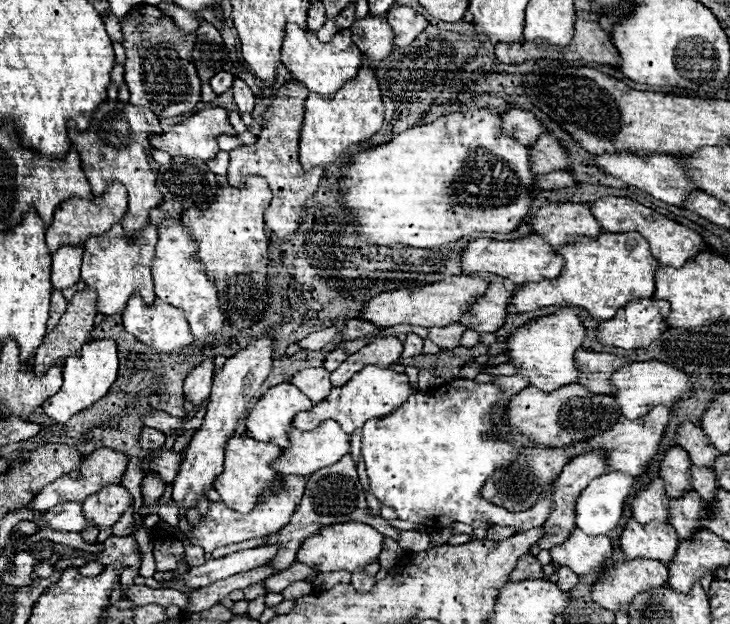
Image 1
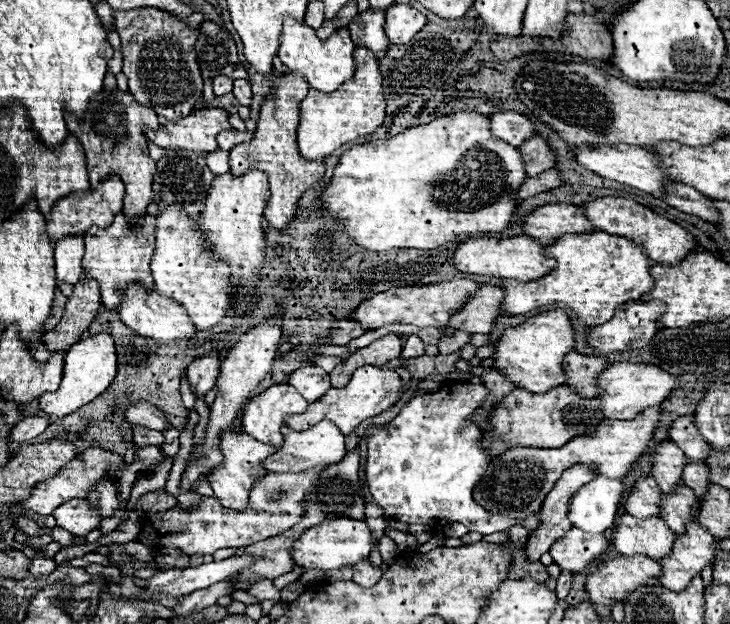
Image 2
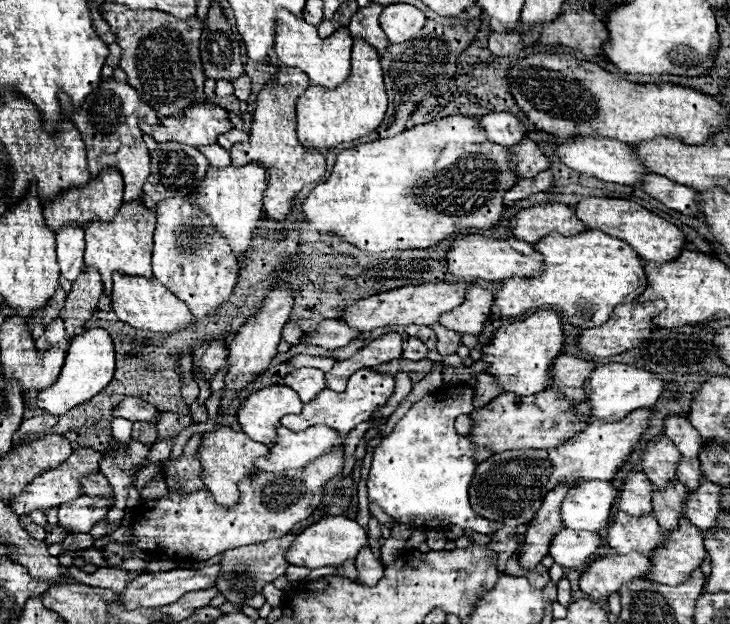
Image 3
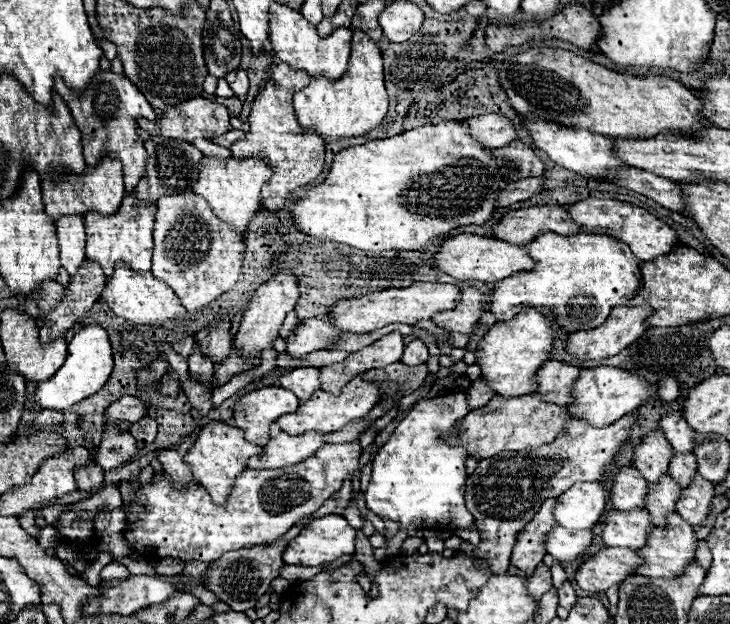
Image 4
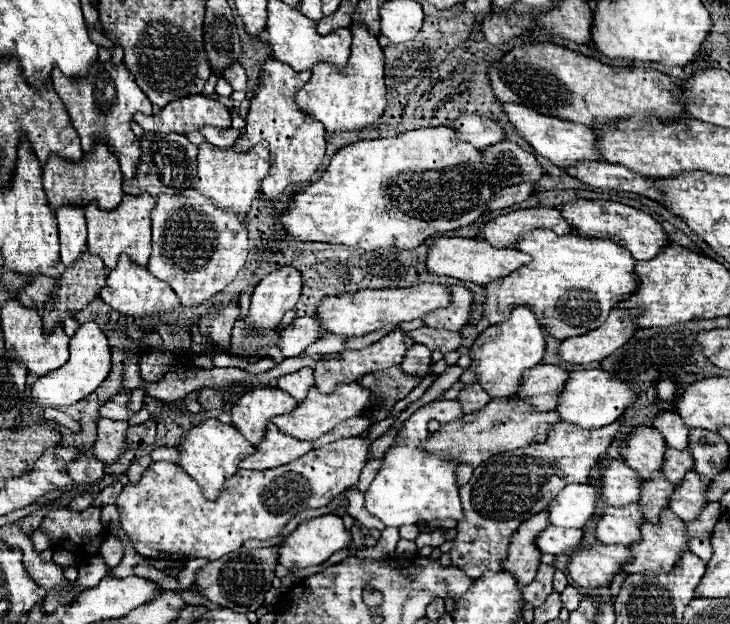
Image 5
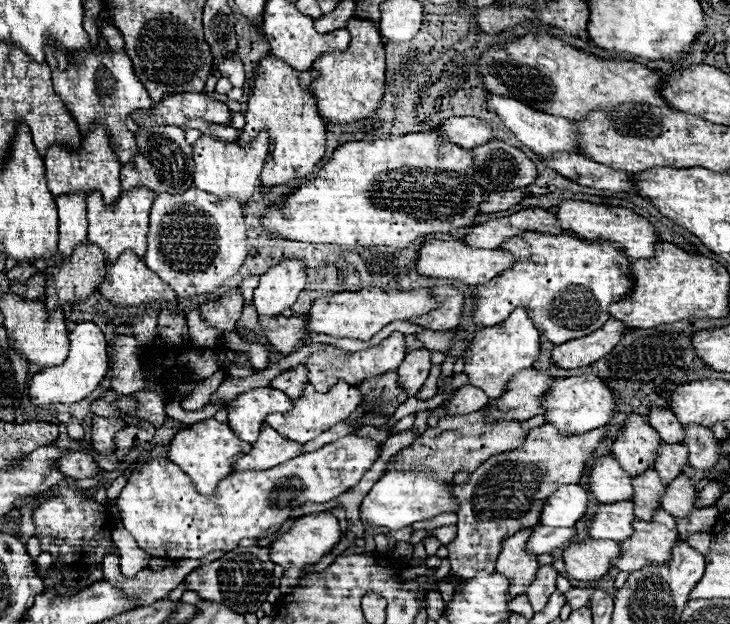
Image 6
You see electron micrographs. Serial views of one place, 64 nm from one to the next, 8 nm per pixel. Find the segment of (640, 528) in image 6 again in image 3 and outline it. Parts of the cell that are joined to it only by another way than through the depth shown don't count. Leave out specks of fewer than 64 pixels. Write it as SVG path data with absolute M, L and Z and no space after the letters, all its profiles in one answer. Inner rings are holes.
M684 518L680 520L680 528L676 532L666 534L666 546L658 548L658 552L650 558L652 570L648 580L666 586L680 586L696 568L700 568L704 558L708 558L704 532Z

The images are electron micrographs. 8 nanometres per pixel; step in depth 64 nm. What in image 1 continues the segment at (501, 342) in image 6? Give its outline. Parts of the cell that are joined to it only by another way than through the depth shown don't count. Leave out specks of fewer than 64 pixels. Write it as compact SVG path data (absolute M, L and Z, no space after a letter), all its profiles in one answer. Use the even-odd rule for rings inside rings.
M562 308L552 316L534 318L516 332L508 336L508 350L510 364L522 366L518 374L530 378L530 386L536 386L544 392L558 390L568 384L576 384L580 378L580 370L574 362L574 352L582 348L586 340L586 326L578 310L574 308Z

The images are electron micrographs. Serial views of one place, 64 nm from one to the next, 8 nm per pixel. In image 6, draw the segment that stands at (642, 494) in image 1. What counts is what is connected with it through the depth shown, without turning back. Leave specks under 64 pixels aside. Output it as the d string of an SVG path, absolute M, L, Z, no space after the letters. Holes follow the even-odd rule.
M600 456L590 472L590 492L602 504L632 500L632 474L628 474L612 456Z

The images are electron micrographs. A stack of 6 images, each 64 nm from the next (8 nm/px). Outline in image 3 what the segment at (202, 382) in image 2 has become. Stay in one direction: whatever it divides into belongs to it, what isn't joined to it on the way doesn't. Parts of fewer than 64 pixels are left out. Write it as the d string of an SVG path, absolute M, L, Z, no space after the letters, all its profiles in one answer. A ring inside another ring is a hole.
M216 340L196 348L196 352L192 354L192 364L208 382L212 382L214 374L226 366L226 356L228 356L226 344L222 340Z

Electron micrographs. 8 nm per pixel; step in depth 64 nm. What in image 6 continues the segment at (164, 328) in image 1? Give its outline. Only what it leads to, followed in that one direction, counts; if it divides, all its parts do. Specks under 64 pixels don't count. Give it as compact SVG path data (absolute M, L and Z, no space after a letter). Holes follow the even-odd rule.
M124 252L120 254L120 258L116 260L116 264L110 266L110 272L106 276L106 282L100 284L98 292L112 304L116 306L152 306L162 302L164 306L168 304L176 304L176 294L172 292L172 288L168 288L168 284L164 284L138 256L132 256L132 252Z

